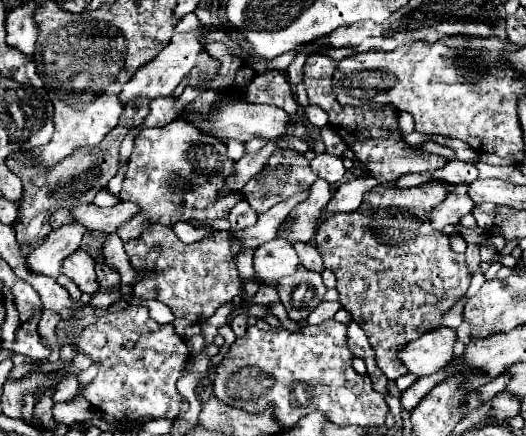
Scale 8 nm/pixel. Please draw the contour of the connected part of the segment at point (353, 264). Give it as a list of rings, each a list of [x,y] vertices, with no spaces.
[[[382,183],[366,193],[362,205],[354,213],[322,217],[316,231],[316,247],[324,259],[324,265],[338,279],[336,291],[340,293],[340,305],[368,335],[368,341],[376,353],[376,363],[390,381],[396,381],[408,373],[402,361],[398,361],[398,351],[406,343],[424,335],[428,329],[436,327],[442,321],[442,315],[466,295],[472,279],[464,263],[464,255],[450,249],[448,235],[434,231],[428,221],[420,223],[418,219],[420,213],[436,207],[436,193],[440,201],[446,199],[444,187],[436,183],[410,189],[398,189],[394,183]]]

